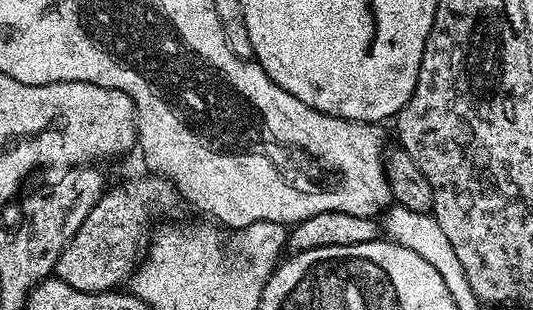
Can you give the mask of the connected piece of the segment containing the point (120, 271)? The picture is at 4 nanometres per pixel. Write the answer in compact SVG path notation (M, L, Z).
M142 174L128 184L108 187L93 206L89 218L81 222L81 230L73 234L61 258L55 263L54 279L82 292L109 292L120 287L135 271L153 232L151 208L155 212L171 212L181 204L181 196L166 180L154 174Z

